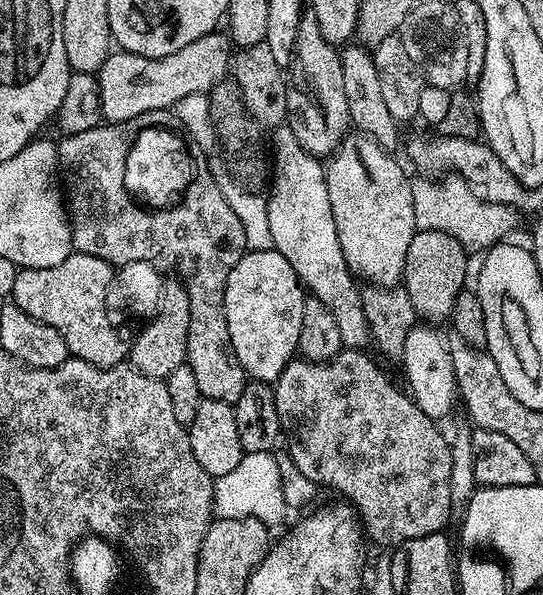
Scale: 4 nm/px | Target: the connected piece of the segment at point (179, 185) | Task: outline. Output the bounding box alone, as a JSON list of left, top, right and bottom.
[124,127,194,209]

